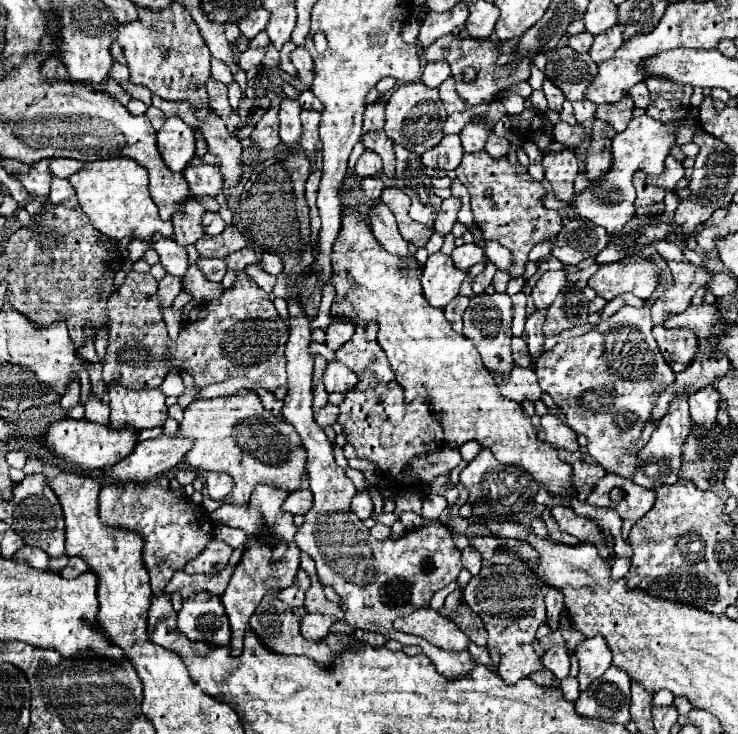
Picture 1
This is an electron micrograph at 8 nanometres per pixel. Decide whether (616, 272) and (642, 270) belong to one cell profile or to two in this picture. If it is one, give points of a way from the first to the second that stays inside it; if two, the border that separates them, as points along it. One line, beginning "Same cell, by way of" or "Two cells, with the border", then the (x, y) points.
Same cell, by way of (629, 272)

